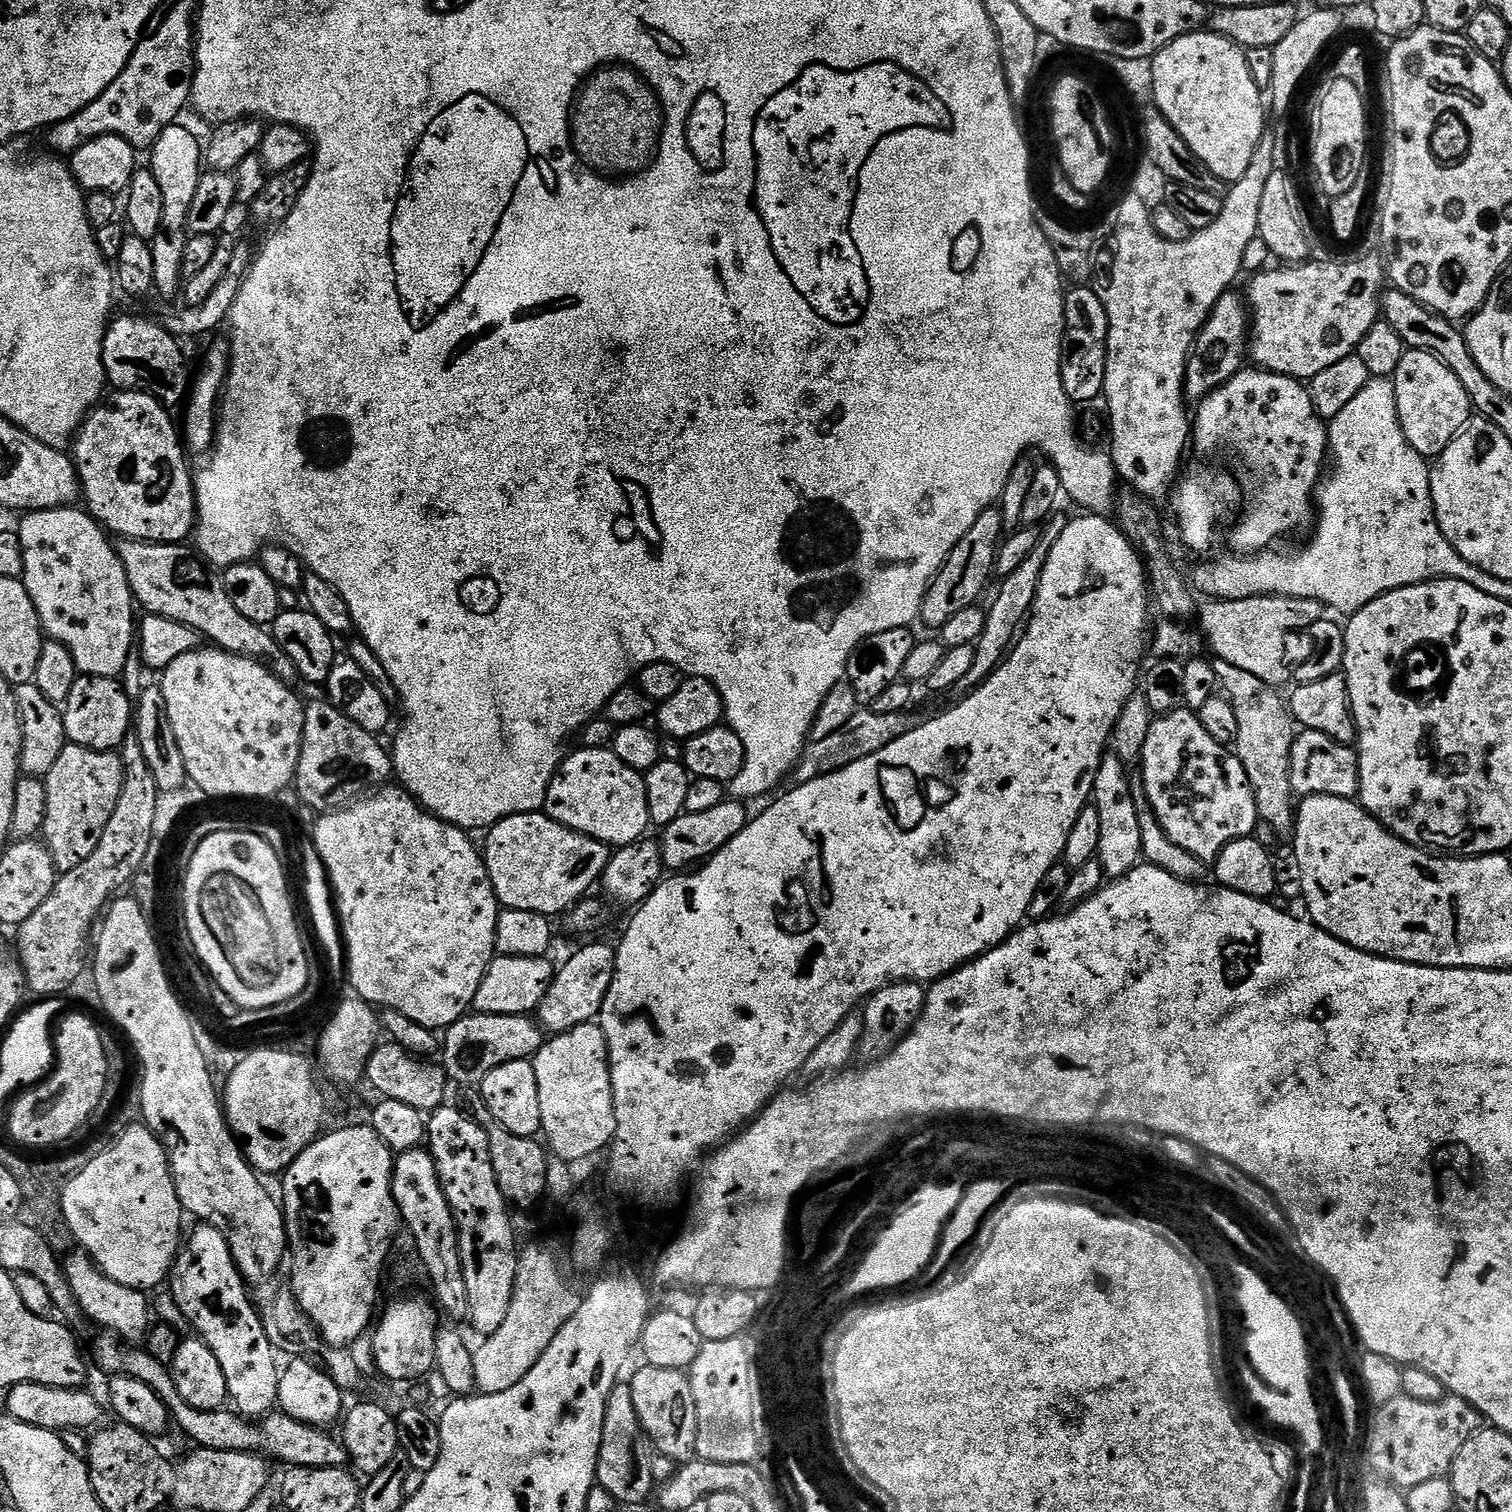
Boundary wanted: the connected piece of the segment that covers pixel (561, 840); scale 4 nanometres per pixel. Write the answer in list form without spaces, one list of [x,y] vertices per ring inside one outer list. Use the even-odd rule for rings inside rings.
[[[543,811],[527,812],[500,820],[487,829],[486,836],[488,841],[482,844],[482,855],[488,867],[488,877],[496,891],[496,899],[504,908],[530,910],[549,918],[556,918],[559,912],[567,913],[585,899],[591,893],[588,891],[595,884],[597,887],[603,877],[610,857],[609,845],[554,822]]]

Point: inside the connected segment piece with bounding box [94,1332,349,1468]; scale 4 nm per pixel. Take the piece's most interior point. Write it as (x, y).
(277, 1435)

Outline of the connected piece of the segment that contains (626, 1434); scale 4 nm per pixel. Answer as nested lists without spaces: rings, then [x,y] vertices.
[[[618,1382],[614,1390],[610,1390],[610,1398],[606,1402],[606,1418],[602,1418],[602,1446],[598,1450],[598,1466],[596,1467],[596,1482],[616,1499],[617,1505],[644,1504],[648,1495],[653,1495],[654,1483],[650,1474],[650,1466],[645,1453],[640,1453],[642,1433],[638,1422],[638,1410],[634,1410],[634,1394],[632,1385],[628,1382]]]

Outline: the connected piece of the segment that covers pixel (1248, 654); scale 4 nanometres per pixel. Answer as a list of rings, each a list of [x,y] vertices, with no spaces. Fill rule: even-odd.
[[[1255,596],[1241,600],[1216,600],[1208,602],[1200,612],[1200,628],[1212,647],[1213,657],[1225,660],[1227,664],[1262,678],[1270,687],[1280,690],[1290,680],[1290,664],[1284,659],[1288,652],[1284,643],[1291,632],[1311,629],[1314,622],[1325,619],[1325,605],[1310,598],[1289,596]]]

